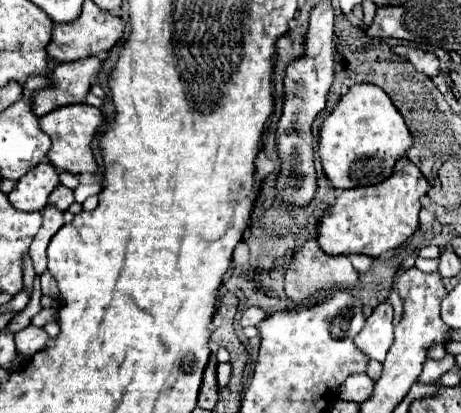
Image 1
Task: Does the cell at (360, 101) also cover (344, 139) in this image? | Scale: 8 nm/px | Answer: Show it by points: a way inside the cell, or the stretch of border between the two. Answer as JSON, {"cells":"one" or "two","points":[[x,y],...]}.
{"cells":"one","points":[[355,115]]}

